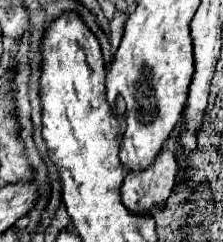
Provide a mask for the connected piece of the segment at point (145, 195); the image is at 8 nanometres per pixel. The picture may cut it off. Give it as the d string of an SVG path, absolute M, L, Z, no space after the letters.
M168 149L160 151L152 169L144 169L144 173L128 171L120 187L124 205L132 213L148 213L154 205L162 205L170 195L176 171L174 153Z

